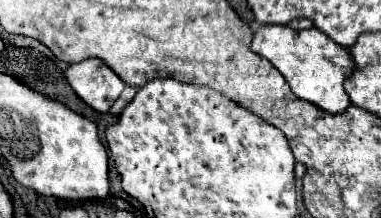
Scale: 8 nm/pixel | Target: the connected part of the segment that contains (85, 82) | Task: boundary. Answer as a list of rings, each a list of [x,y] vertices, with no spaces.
[[[97,58],[71,64],[65,76],[75,94],[97,112],[107,112],[125,88],[123,80]]]

